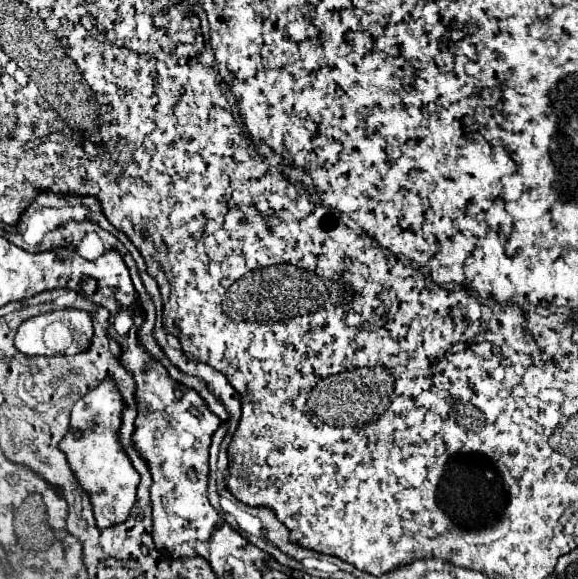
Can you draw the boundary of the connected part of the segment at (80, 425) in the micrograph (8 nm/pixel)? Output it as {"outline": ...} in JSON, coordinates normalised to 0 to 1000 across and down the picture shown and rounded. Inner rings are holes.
{"outline":[[[168,696],[168,703],[126,703],[123,710],[123,741],[106,762],[106,779],[116,786],[116,796],[140,834],[140,841],[154,851],[161,869],[161,886],[168,910],[192,910],[202,903],[213,903],[223,893],[223,883],[234,869],[237,838],[240,838],[240,817],[234,813],[227,793],[220,789],[216,775],[206,765],[206,737],[209,737],[209,717],[213,717],[216,696]]]}

